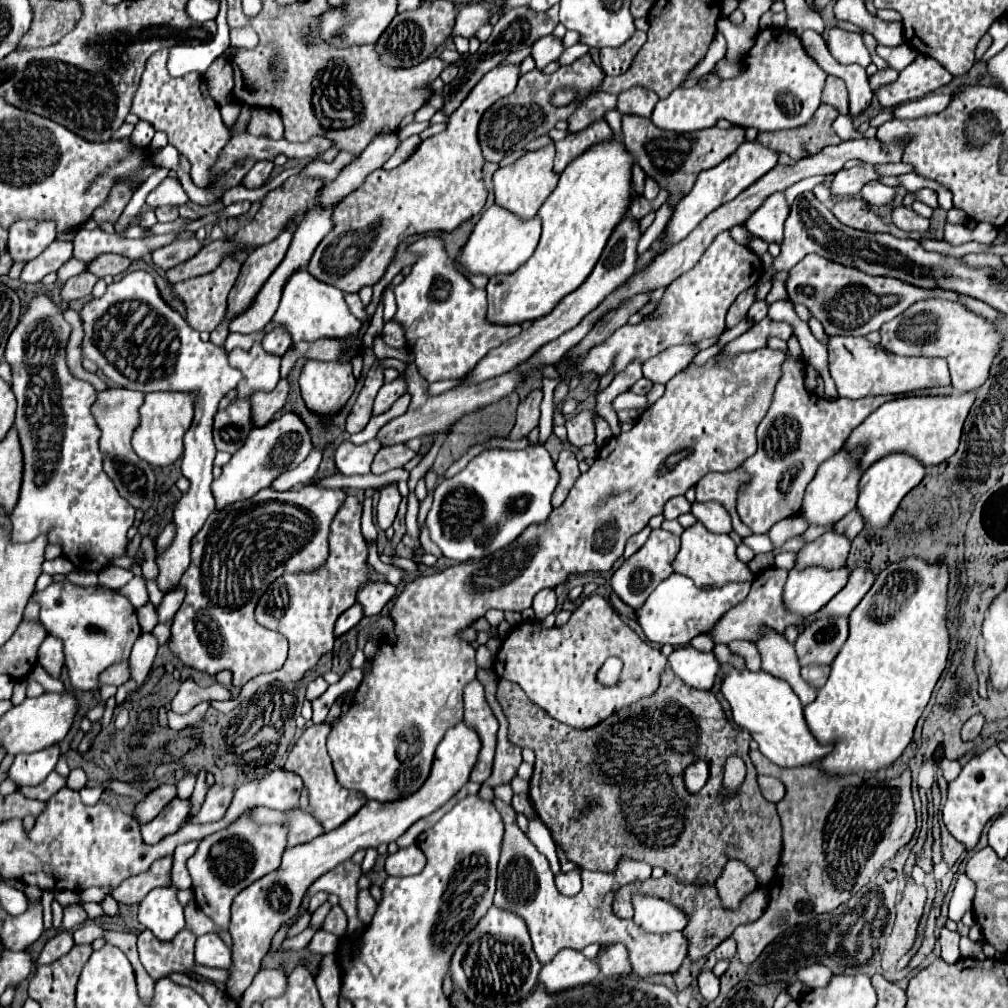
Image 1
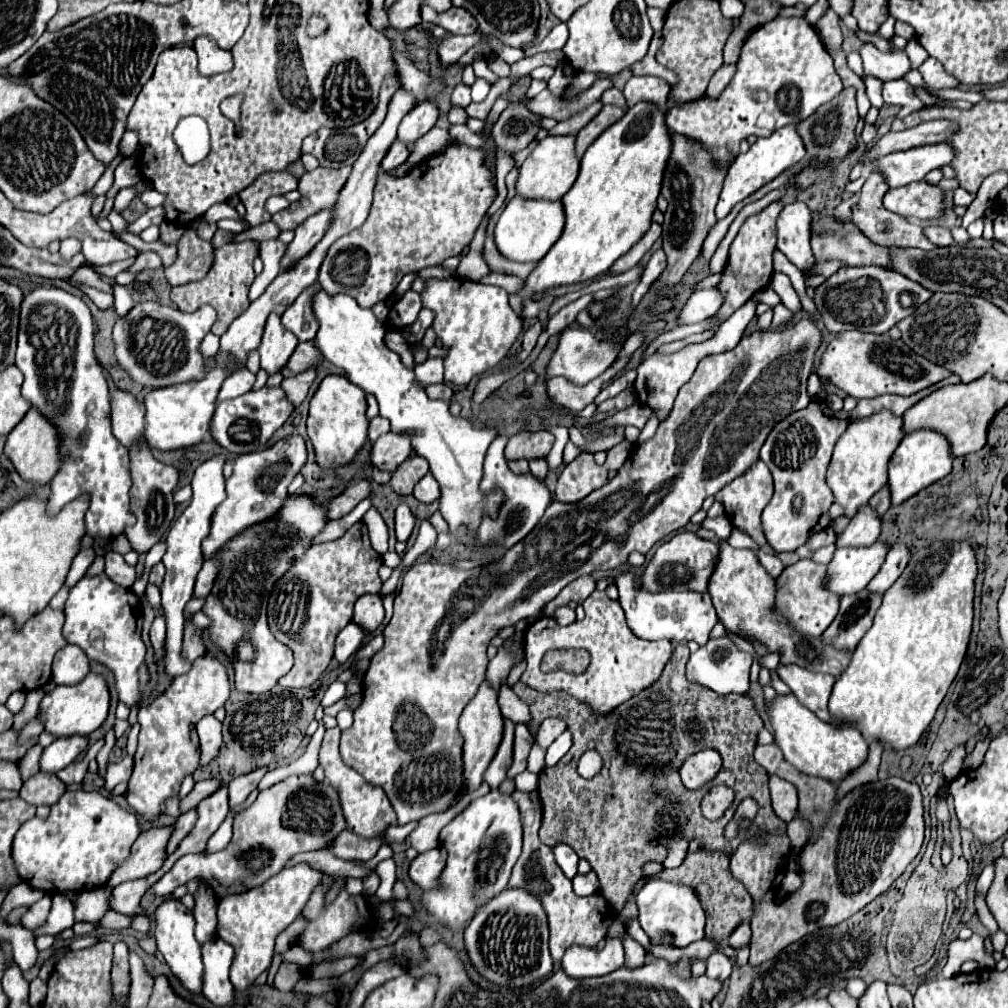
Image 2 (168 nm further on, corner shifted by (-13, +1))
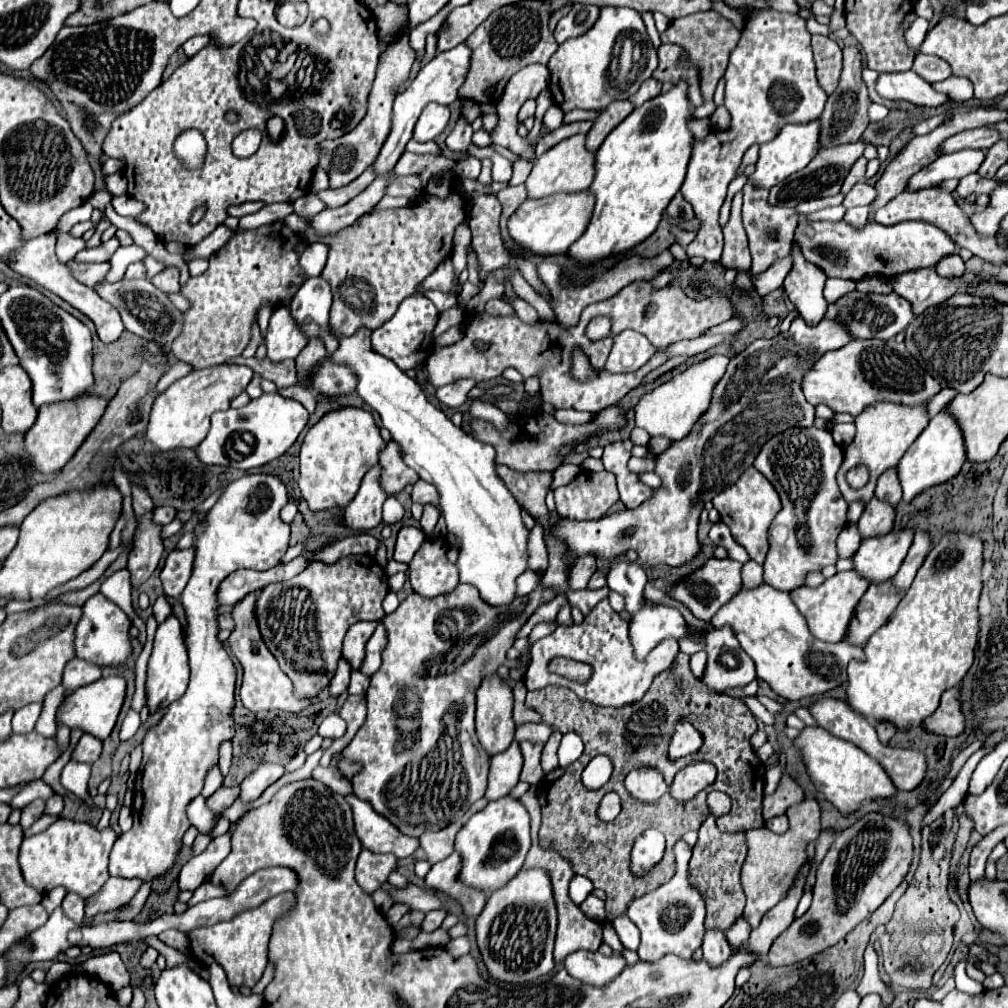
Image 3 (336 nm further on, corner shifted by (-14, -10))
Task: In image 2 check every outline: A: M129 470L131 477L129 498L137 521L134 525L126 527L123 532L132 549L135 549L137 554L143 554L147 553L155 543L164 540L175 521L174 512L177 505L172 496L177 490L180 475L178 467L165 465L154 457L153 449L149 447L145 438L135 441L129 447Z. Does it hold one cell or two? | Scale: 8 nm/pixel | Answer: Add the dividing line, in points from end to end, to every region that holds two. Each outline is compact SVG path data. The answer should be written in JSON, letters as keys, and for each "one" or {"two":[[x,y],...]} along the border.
{"A":"one"}

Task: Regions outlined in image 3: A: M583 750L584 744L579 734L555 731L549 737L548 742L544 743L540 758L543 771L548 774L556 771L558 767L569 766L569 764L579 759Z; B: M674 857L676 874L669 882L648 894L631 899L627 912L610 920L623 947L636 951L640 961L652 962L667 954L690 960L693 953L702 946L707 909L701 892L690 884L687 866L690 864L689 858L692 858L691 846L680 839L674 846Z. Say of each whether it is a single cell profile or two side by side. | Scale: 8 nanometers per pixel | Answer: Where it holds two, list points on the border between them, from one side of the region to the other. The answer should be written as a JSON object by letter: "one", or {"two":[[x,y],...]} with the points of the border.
{"A":{"two":[[562,733],[557,749],[557,763],[559,766]]},"B":{"two":[[626,913],[638,930],[639,942],[636,950]]}}

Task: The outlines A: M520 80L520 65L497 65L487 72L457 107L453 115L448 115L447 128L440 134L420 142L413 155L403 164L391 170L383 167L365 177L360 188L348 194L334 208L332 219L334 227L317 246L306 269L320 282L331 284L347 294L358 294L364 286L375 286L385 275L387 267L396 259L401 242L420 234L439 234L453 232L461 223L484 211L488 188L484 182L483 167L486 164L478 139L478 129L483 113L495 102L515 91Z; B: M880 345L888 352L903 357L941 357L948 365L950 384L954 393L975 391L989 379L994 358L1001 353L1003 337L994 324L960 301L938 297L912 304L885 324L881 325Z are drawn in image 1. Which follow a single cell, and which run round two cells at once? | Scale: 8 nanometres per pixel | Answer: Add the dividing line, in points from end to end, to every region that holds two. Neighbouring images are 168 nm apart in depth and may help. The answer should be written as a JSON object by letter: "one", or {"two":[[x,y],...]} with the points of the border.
{"A":"one","B":"one"}

